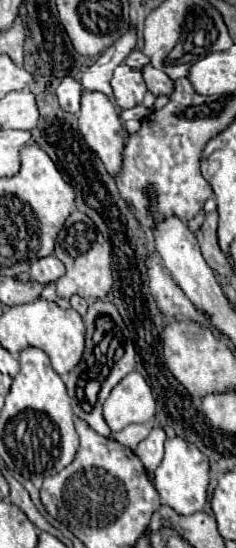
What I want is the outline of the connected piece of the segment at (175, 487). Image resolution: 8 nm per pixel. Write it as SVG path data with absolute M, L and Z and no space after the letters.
M167 438L165 456L155 470L155 488L165 504L169 504L177 514L195 514L207 504L209 488L209 458L185 438Z

